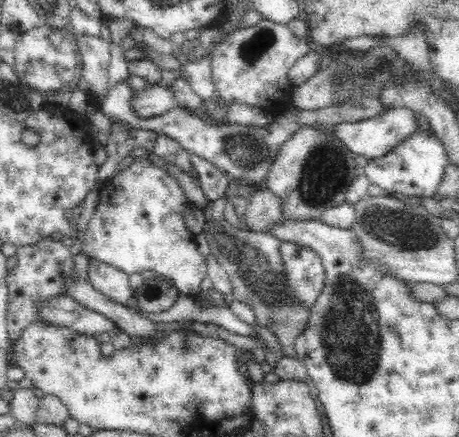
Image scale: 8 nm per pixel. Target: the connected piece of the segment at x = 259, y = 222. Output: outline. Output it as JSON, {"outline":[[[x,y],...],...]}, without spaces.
{"outline":[[[263,186],[250,195],[241,221],[252,232],[271,231],[282,217],[280,200]]]}

